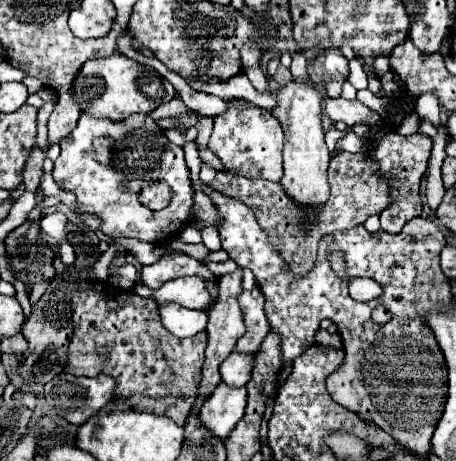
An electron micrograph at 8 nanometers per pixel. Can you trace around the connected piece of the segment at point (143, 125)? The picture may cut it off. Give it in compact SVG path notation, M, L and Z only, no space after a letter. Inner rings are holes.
M85 112L79 118L79 124L73 132L69 132L69 136L65 136L65 140L61 140L61 154L55 160L53 166L53 178L57 180L57 184L61 184L61 188L69 190L75 194L77 198L77 208L83 214L93 214L101 220L101 232L109 238L137 238L137 240L145 240L151 244L167 244L173 238L177 238L181 234L181 230L191 222L191 208L193 208L193 188L189 182L189 168L185 166L185 158L183 158L183 148L171 144L163 130L155 124L155 120L149 114L133 114L121 122L113 122L113 120L105 120L105 118L95 118L95 116L85 116ZM97 136L111 136L115 140L115 148L113 148L113 160L109 166L101 166L95 158L93 158L93 148L91 148L91 140ZM145 180L165 180L171 190L173 190L173 200L167 208L153 212L149 208L145 208L143 204L139 204L139 190L141 184Z

